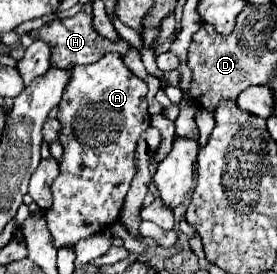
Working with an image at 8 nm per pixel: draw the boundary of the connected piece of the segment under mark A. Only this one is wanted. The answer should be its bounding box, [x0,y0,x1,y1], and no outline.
[45,52,151,250]

